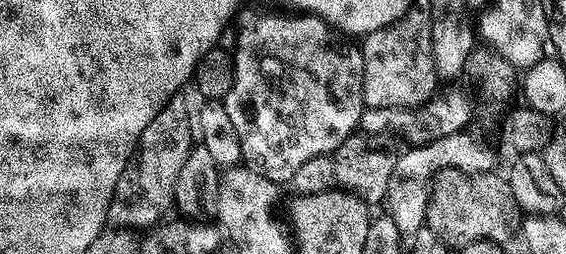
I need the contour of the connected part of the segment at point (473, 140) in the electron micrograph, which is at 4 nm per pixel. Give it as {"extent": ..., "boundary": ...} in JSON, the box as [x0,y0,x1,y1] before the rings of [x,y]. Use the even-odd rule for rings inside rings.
{"extent":[384,131,495,236],"boundary":[[[457,131],[428,145],[411,146],[406,149],[410,151],[398,155],[392,181],[388,183],[384,207],[390,219],[396,221],[396,225],[402,230],[403,236],[413,236],[415,231],[424,226],[430,191],[434,187],[434,179],[442,171],[461,169],[468,175],[489,175],[495,170],[493,149],[485,147],[476,136],[470,134],[466,131]]]}

